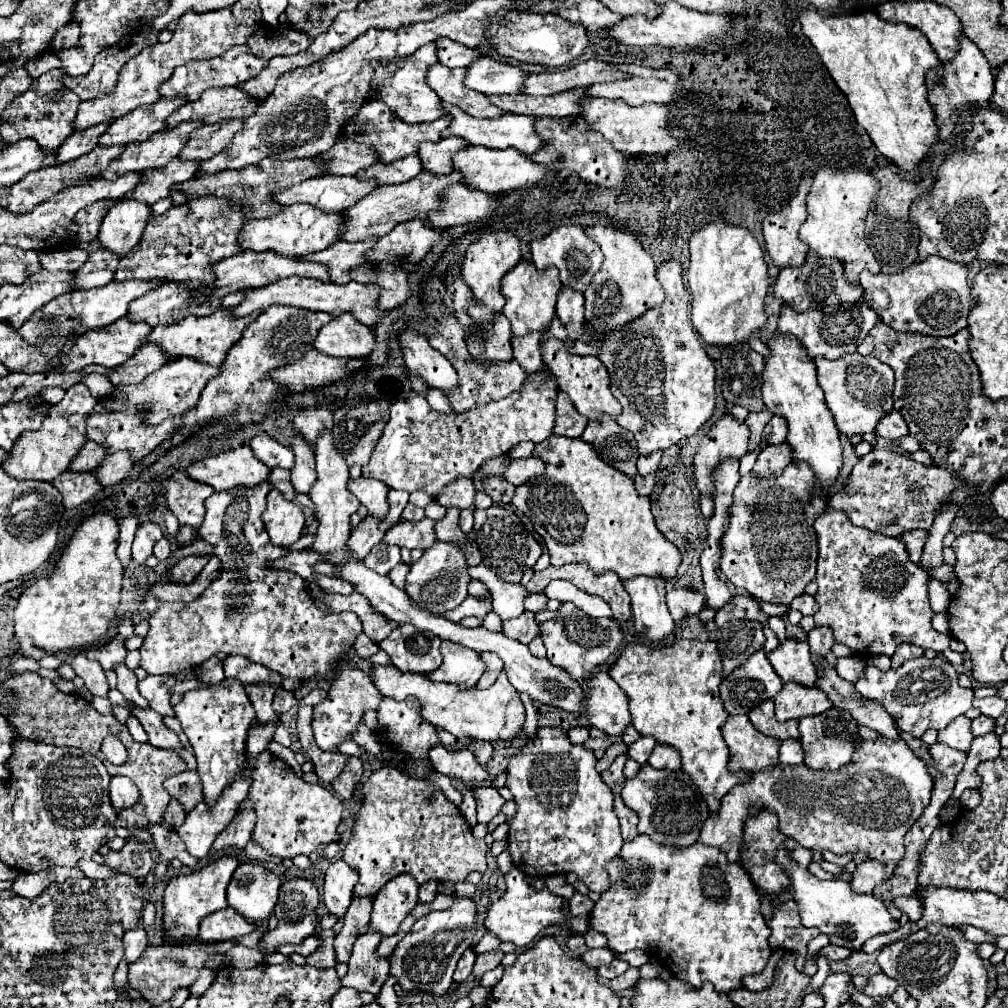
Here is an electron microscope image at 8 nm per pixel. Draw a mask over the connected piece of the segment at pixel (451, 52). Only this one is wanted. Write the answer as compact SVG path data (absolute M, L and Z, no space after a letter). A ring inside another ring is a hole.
M440 38L436 42L436 46L438 46L440 64L444 64L448 68L468 68L474 60L482 58L482 52L478 48L466 48L448 38Z

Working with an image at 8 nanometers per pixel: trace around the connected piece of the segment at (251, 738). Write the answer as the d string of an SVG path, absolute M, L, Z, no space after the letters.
M266 724L266 726L250 730L246 740L246 750L250 752L250 756L256 756L258 752L266 750L268 742L272 740L272 734L274 734L274 724Z

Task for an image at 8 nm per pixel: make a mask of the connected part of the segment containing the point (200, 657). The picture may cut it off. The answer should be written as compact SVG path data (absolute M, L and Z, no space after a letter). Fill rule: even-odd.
M264 482L256 488L234 488L230 492L214 492L206 498L206 518L198 528L198 538L214 546L214 554L220 560L218 578L204 590L202 596L192 600L192 608L186 608L186 602L166 602L158 612L150 616L150 630L140 648L140 666L148 674L176 674L182 670L194 670L208 658L224 652L226 656L240 654L250 662L262 664L284 678L298 682L306 680L328 680L334 676L336 666L352 650L354 640L362 634L362 622L354 612L326 614L322 612L312 596L304 590L304 580L286 570L272 568L272 562L288 554L288 548L276 548L270 544L264 524L260 520L262 510L266 508L266 494L270 484Z

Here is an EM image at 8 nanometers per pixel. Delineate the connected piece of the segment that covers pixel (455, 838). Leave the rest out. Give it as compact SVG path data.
M380 768L376 770L368 782L362 788L364 804L358 812L352 836L344 848L342 860L350 864L358 872L358 882L354 886L354 898L368 898L380 892L386 882L390 882L394 876L410 874L414 880L422 886L430 880L438 882L450 882L456 884L458 880L466 880L466 876L472 870L484 872L486 870L486 844L482 840L472 838L470 824L464 820L460 810L446 800L446 796L438 790L426 784L424 780L406 778L396 768Z

